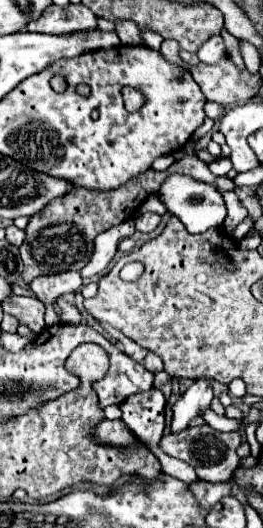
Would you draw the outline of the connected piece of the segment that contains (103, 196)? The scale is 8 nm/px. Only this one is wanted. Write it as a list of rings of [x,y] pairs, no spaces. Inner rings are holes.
[[[183,157],[181,161],[175,161],[167,171],[161,171],[161,173],[147,169],[117,189],[89,191],[89,189],[77,187],[77,189],[69,191],[69,195],[55,199],[49,207],[45,207],[45,211],[41,211],[41,215],[29,219],[29,225],[25,229],[27,237],[25,237],[23,245],[19,247],[21,259],[25,263],[25,269],[21,275],[23,281],[31,283],[35,277],[41,277],[41,275],[53,275],[53,273],[63,273],[63,271],[73,271],[73,269],[81,271],[93,255],[95,237],[99,233],[111,229],[113,225],[119,225],[121,221],[133,217],[137,213],[137,207],[141,207],[143,201],[157,191],[157,187],[165,181],[165,177],[169,173],[191,175],[191,177],[205,181],[209,185],[215,185],[219,189],[235,189],[237,187],[227,177],[217,179],[215,175],[211,175],[207,165],[203,161],[199,161],[197,157]]]

